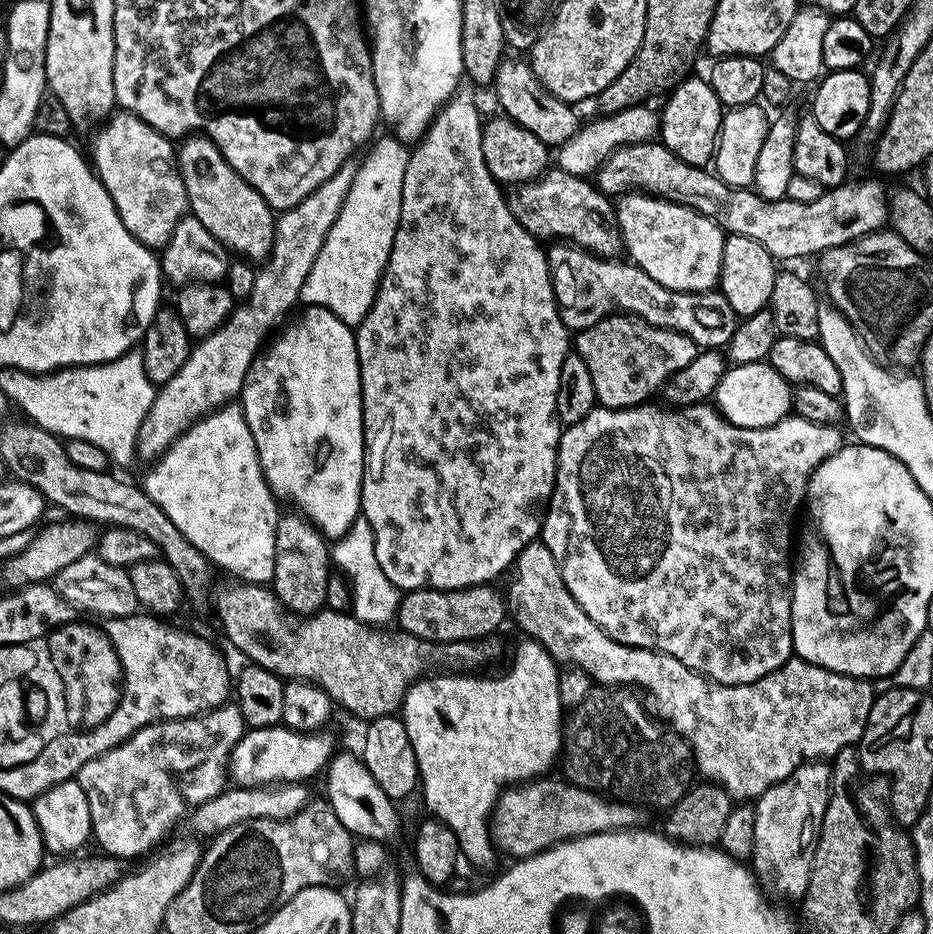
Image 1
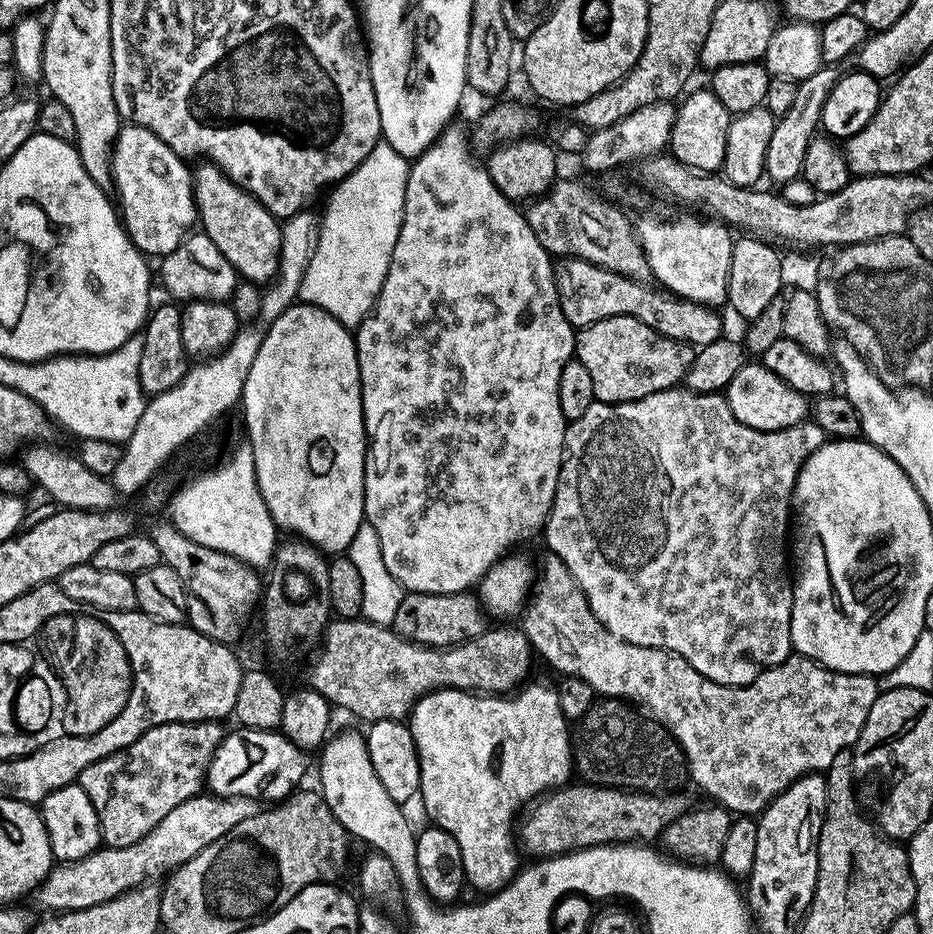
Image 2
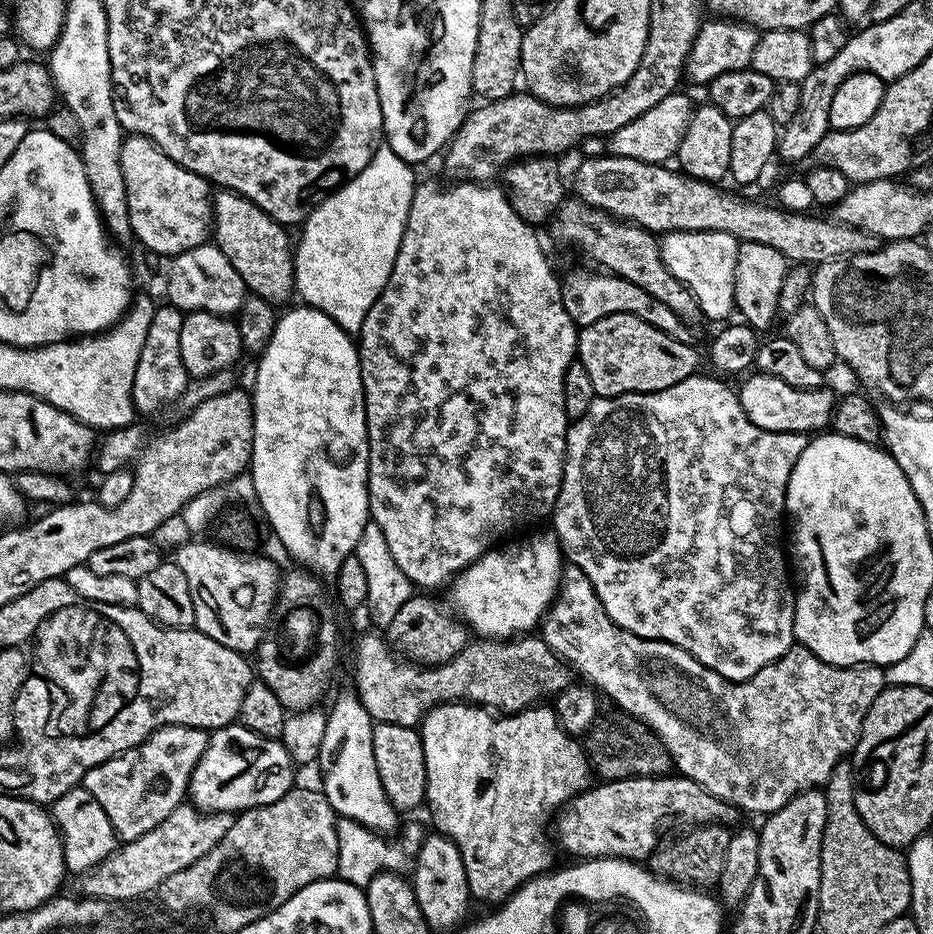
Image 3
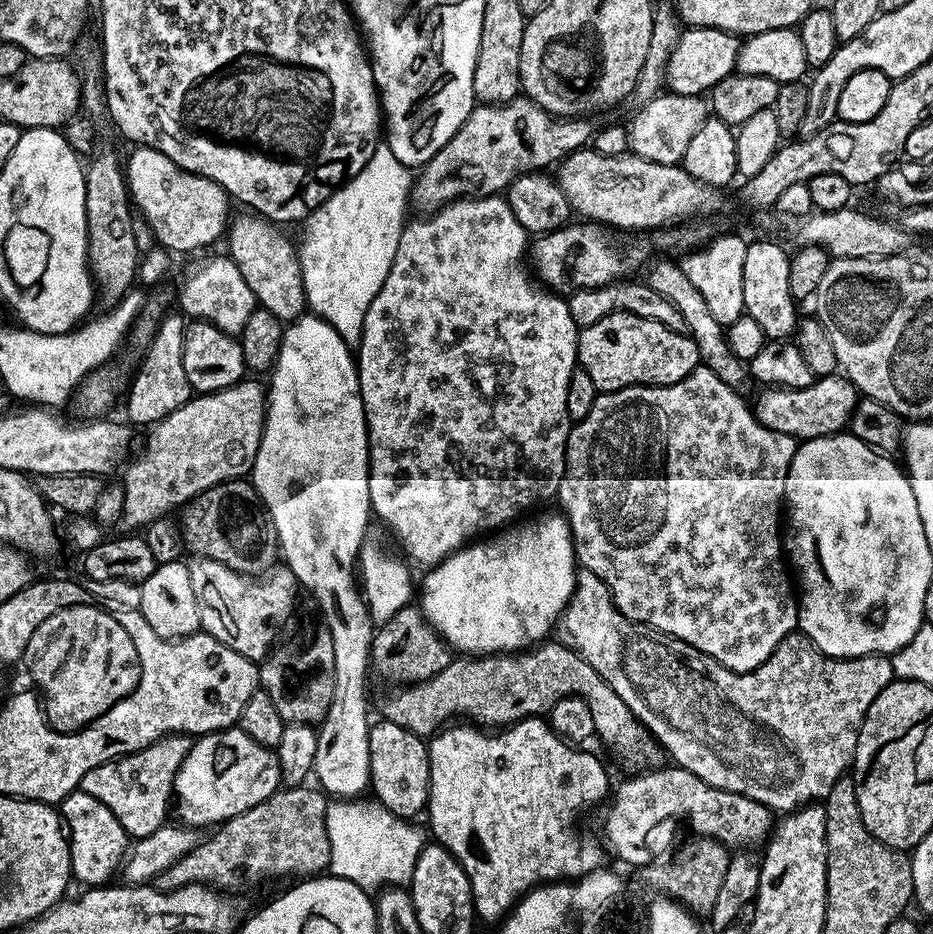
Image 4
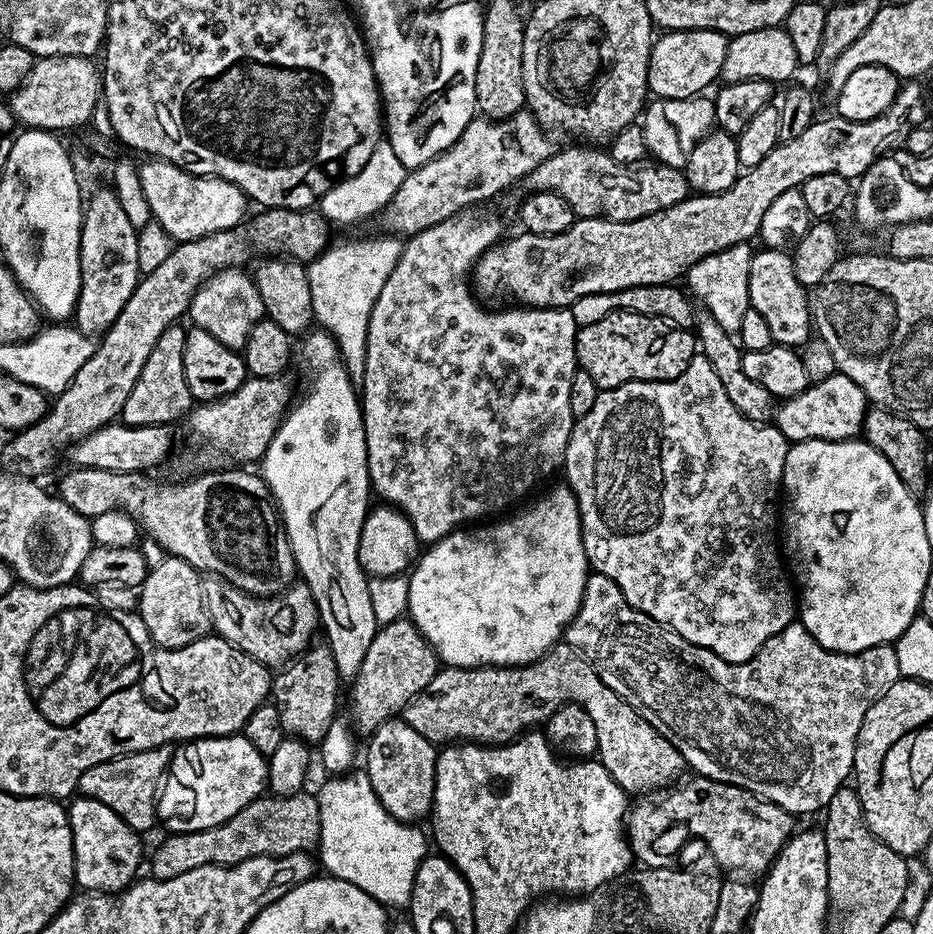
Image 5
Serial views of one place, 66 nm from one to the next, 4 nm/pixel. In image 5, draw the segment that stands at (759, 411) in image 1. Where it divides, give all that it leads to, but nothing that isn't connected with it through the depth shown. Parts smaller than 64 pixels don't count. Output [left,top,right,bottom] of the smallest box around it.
[774,371,870,442]

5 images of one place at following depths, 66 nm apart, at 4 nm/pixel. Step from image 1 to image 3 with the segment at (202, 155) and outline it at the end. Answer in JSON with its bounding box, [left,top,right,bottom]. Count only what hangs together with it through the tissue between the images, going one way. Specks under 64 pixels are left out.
[210,190,296,306]

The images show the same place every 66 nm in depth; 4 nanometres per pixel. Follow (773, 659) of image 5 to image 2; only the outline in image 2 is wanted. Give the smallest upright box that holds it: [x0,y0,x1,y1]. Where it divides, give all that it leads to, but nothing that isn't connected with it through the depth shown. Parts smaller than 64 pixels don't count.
[522,554,881,814]

